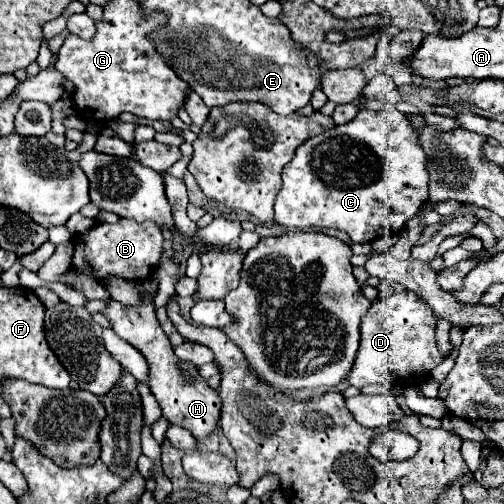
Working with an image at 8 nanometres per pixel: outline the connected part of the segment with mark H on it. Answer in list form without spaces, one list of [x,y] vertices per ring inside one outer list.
[[[154,278],[138,282],[138,286],[144,290],[144,300],[142,304],[138,304],[136,308],[128,308],[122,306],[116,300],[110,300],[110,306],[104,310],[104,314],[110,318],[112,322],[112,330],[124,338],[126,342],[130,342],[134,348],[138,348],[144,358],[150,364],[150,380],[148,386],[152,390],[152,394],[156,396],[162,414],[176,426],[186,428],[196,440],[204,440],[208,438],[220,420],[220,410],[222,410],[222,400],[218,396],[216,390],[212,390],[204,378],[200,378],[200,372],[194,364],[190,362],[180,362],[174,356],[174,350],[170,346],[170,340],[166,338],[164,330],[160,328],[156,314],[154,314],[154,294],[158,288],[158,282]]]

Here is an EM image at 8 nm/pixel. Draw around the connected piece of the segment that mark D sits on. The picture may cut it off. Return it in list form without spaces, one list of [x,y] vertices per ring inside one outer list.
[[[414,292],[374,300],[360,324],[360,348],[348,372],[348,384],[364,388],[366,384],[412,386],[424,382],[444,360],[436,346],[434,328],[436,318],[432,310]]]

